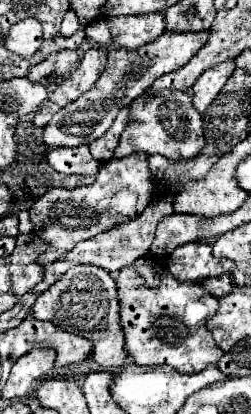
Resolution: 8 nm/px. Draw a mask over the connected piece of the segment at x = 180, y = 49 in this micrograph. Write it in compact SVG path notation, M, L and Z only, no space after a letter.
M165 30L159 40L153 40L149 44L141 46L141 56L139 50L125 50L125 48L111 48L109 50L109 64L101 78L95 82L95 86L85 92L81 98L75 102L67 104L61 108L51 124L43 130L43 142L49 146L81 146L81 144L91 144L97 140L97 136L103 136L107 128L115 122L115 116L119 114L119 108L123 104L131 104L137 96L141 96L159 76L169 74L179 70L203 44L207 44L209 30L203 32L169 32Z

